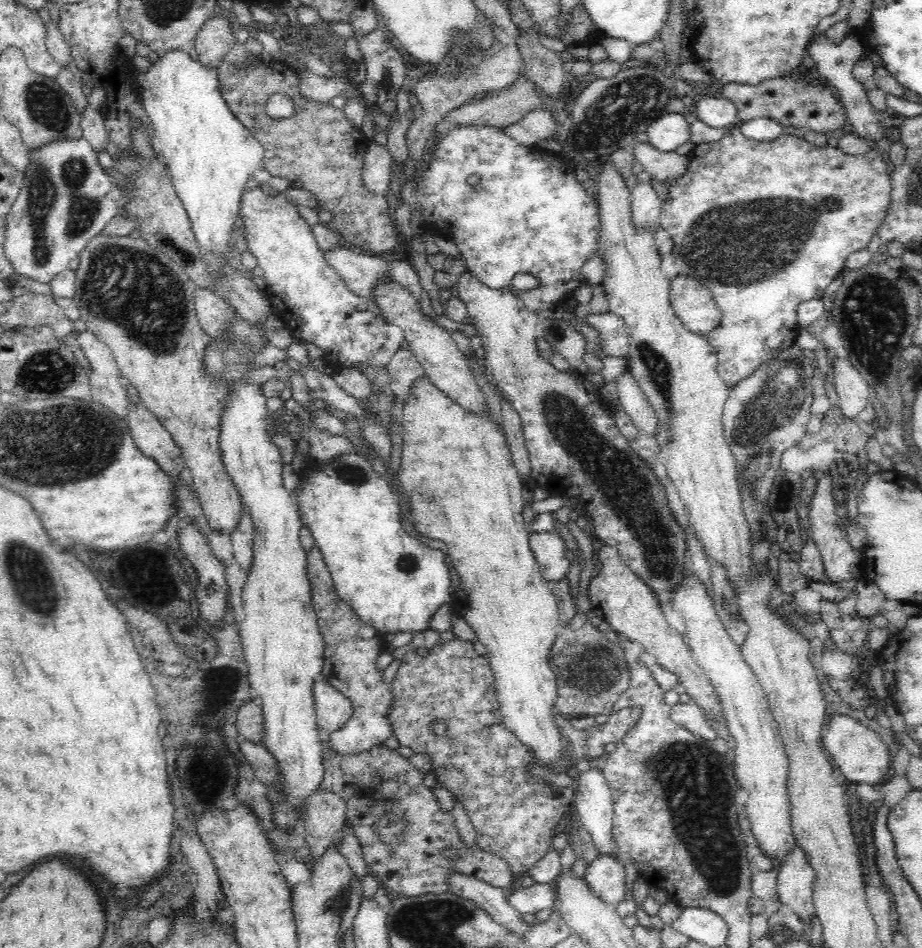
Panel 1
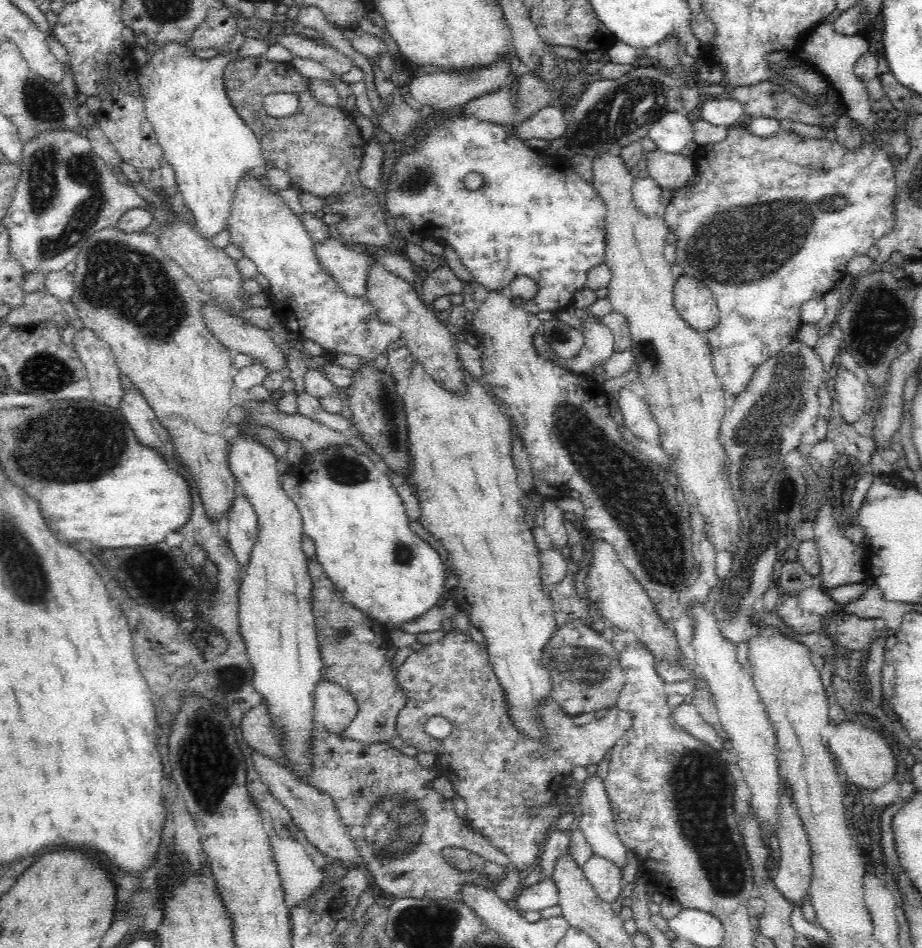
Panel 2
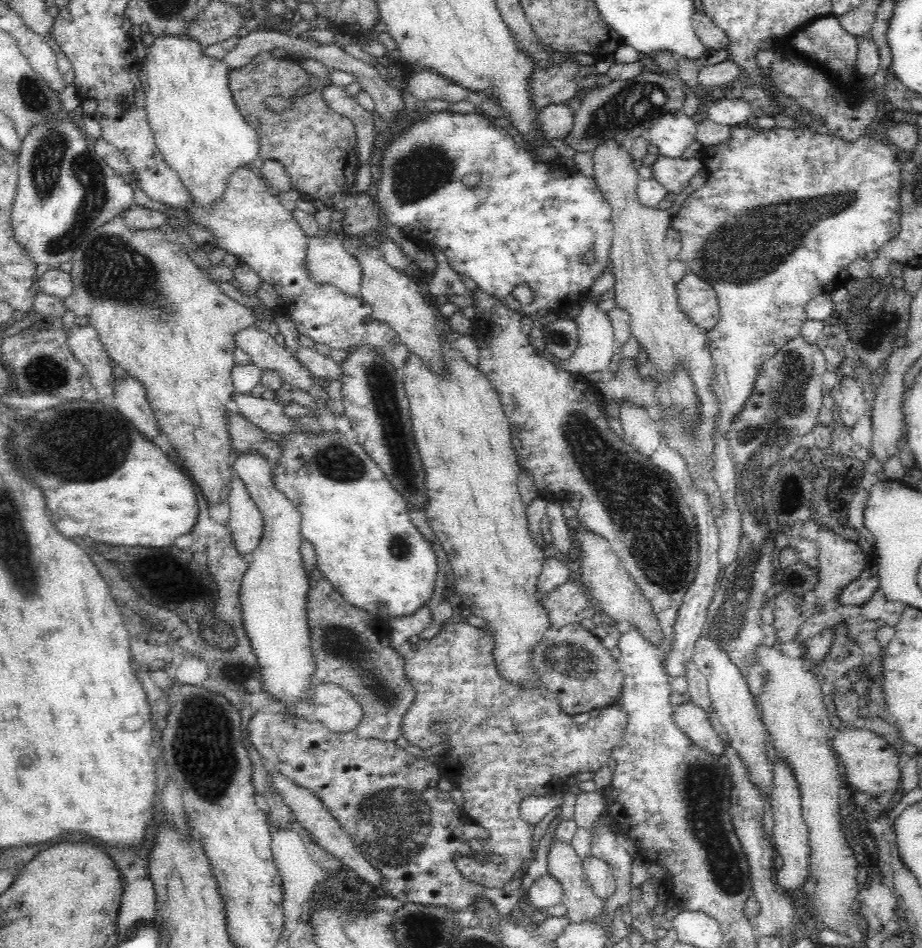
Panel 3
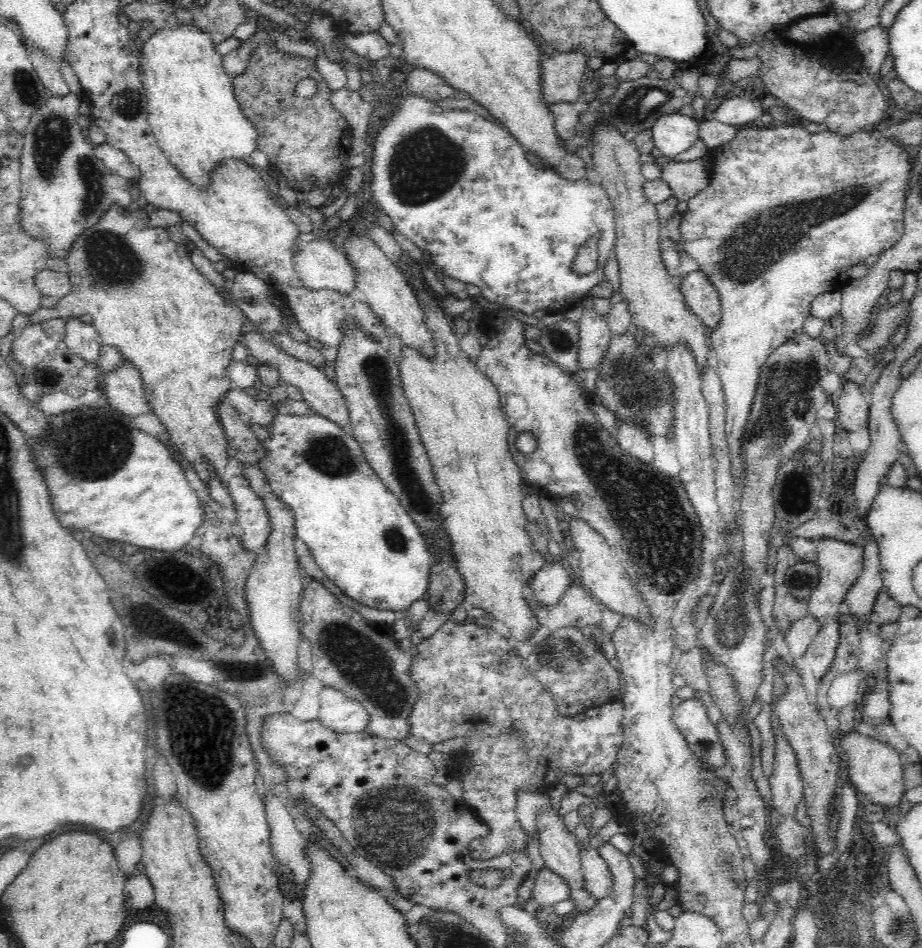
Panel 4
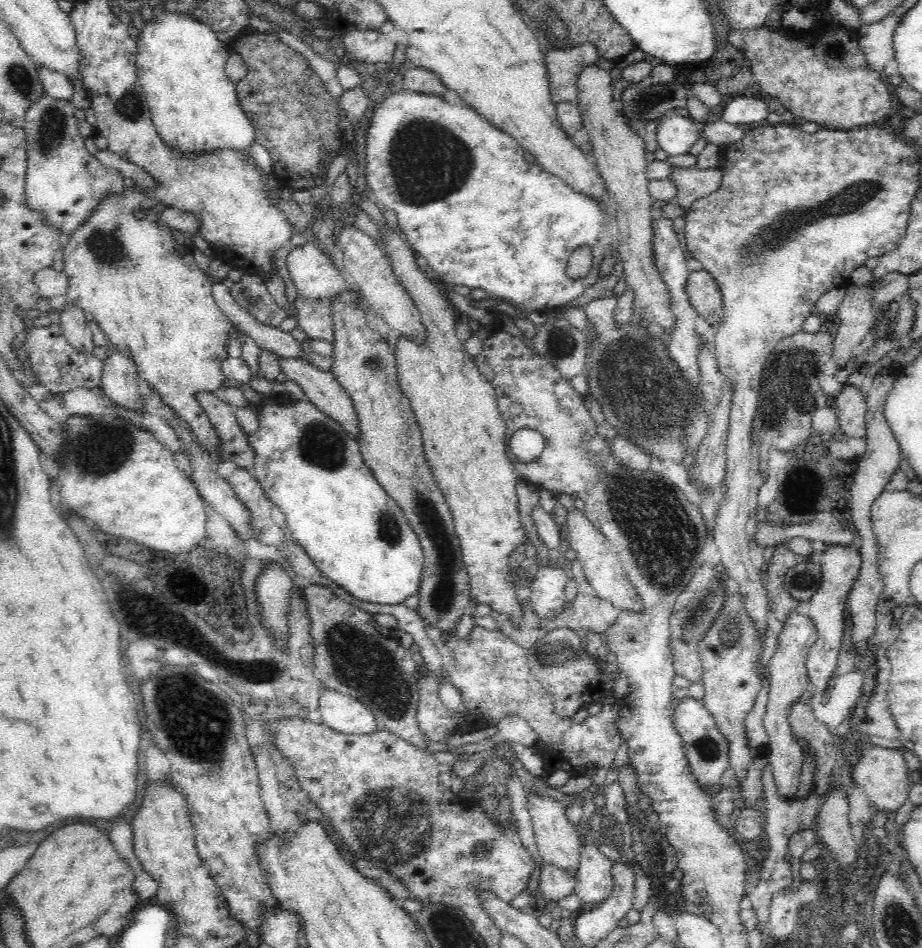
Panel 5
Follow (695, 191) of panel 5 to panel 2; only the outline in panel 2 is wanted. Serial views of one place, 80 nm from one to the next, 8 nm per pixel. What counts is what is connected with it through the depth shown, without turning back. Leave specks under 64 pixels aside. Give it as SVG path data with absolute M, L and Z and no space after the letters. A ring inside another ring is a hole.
M655 148L642 150L640 158L646 161L649 176L659 186L671 191L684 186L694 172L694 159L680 153L665 153Z

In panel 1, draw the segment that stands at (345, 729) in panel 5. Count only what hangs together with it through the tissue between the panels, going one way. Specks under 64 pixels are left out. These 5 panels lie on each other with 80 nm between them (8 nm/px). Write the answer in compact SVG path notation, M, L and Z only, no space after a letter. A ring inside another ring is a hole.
M322 674L314 678L313 701L317 726L322 730L335 733L340 730L353 715L353 704L349 697L327 684Z

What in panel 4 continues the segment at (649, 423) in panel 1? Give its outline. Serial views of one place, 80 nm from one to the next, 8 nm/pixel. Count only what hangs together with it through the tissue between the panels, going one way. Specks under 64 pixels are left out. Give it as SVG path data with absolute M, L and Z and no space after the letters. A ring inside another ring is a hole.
M625 423L618 428L616 440L624 453L634 456L640 463L652 464L654 445L646 435L646 429L638 428L634 424Z

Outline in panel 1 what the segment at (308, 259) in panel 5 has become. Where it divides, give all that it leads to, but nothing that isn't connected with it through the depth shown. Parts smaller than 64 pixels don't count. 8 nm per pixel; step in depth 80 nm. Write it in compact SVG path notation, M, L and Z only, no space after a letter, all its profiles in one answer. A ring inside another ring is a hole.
M341 245L323 252L327 263L342 277L350 292L361 297L370 297L375 286L382 281L392 280L389 262L378 254L356 254L348 245Z

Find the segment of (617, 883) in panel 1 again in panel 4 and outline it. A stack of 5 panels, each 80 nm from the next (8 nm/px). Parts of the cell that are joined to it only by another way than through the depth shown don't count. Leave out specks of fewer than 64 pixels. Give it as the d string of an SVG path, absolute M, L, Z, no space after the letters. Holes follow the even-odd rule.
M591 842L588 848L580 850L580 854L588 893L598 901L607 898L614 890L614 880L608 864L598 855L596 844Z

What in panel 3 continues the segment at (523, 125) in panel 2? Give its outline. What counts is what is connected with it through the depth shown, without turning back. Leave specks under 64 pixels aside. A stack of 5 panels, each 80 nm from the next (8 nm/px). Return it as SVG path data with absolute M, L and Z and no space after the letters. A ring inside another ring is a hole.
M568 103L551 104L537 111L537 124L545 138L564 138L573 126L574 110Z

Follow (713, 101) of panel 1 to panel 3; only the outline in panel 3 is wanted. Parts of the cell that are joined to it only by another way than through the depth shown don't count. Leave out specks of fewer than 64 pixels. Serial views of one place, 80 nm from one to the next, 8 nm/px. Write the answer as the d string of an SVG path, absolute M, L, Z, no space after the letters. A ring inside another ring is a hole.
M729 95L711 103L708 106L706 118L716 124L736 127L750 117L755 117L750 105L740 96Z

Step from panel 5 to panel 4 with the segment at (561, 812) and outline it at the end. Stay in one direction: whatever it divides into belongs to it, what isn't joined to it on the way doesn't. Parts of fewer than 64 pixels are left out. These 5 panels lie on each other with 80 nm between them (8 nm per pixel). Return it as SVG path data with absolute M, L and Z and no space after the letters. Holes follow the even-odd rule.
M546 809L537 814L536 826L540 830L540 852L544 860L544 868L550 869L551 872L560 876L570 888L570 895L568 900L574 903L573 913L570 918L582 916L594 910L598 906L598 900L594 896L591 896L586 889L586 881L584 881L584 872L581 867L581 854L576 845L576 838L574 833L568 833L562 819L558 817L558 813L554 810Z

